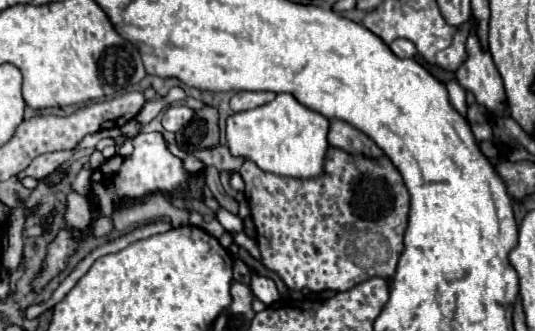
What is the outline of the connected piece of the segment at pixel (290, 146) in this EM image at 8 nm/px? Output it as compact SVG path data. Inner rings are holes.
M278 93L272 103L234 113L226 121L226 139L232 155L252 159L260 169L284 177L314 179L324 173L330 121L298 103L288 93Z

